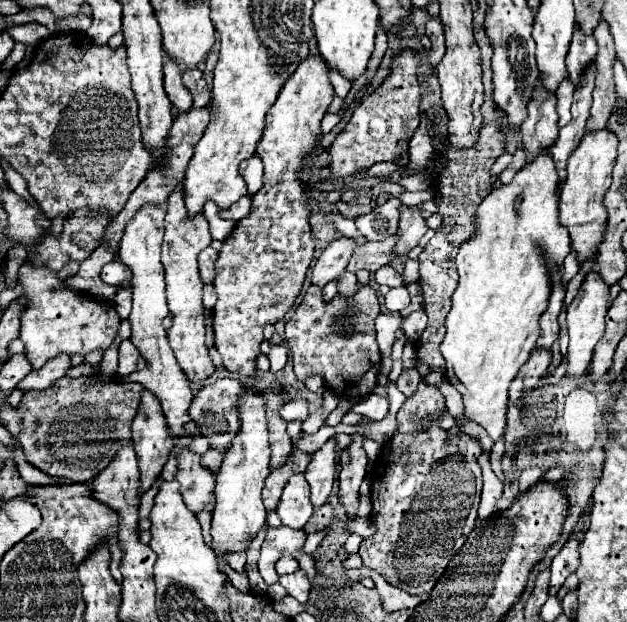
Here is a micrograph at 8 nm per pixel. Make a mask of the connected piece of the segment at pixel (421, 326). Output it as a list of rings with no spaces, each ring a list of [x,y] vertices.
[[[420,309],[420,312],[414,312],[406,318],[402,318],[402,330],[410,341],[417,342],[426,328],[427,321],[424,309]]]

